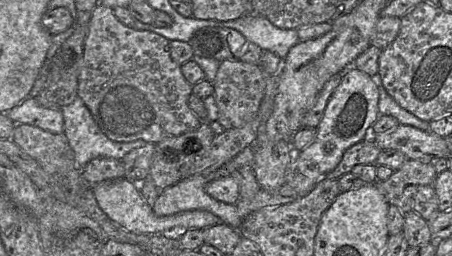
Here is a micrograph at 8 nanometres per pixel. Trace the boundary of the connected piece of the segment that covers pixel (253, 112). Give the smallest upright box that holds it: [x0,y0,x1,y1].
[212,60,265,130]

